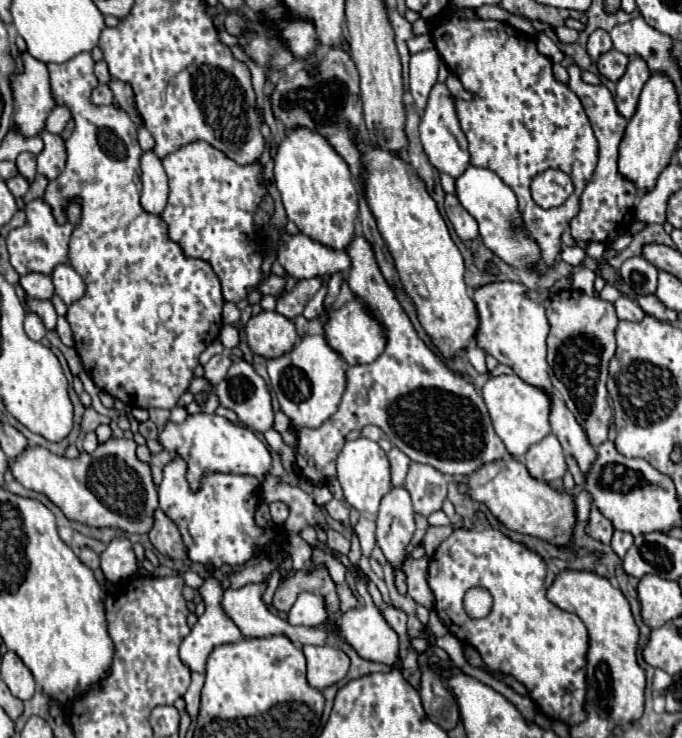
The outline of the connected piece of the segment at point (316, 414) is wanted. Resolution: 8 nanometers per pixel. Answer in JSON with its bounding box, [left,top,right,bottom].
[265,335,347,429]

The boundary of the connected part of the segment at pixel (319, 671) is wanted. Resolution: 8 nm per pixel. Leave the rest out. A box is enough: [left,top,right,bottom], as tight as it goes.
[303,645,351,691]

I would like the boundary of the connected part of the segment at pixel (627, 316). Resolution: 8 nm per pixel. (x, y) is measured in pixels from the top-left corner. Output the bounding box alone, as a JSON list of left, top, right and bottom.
[613,297,645,321]

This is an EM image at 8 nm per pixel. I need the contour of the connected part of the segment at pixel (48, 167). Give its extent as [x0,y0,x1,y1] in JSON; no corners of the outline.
[37,131,67,179]

